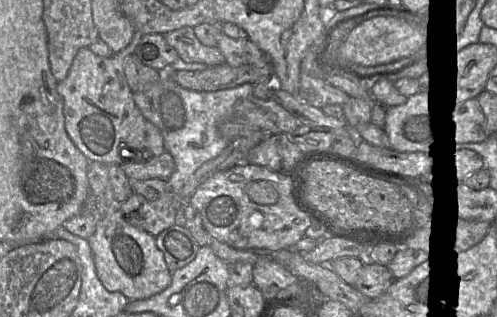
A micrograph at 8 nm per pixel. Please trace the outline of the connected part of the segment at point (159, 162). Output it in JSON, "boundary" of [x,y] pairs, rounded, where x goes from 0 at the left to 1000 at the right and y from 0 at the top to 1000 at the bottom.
{"boundary":[[[338,479],[286,511],[260,511],[239,524],[260,565],[272,568],[320,562],[334,571],[352,536],[350,502]]]}

